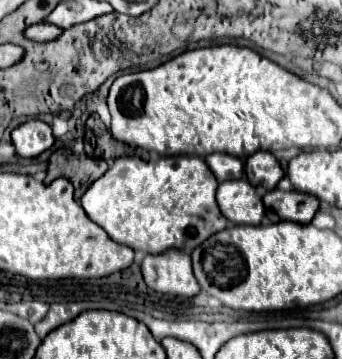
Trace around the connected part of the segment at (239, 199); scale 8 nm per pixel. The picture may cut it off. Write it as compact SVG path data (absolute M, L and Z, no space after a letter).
M226 180L216 190L220 212L238 226L258 226L264 218L264 204L248 180Z

